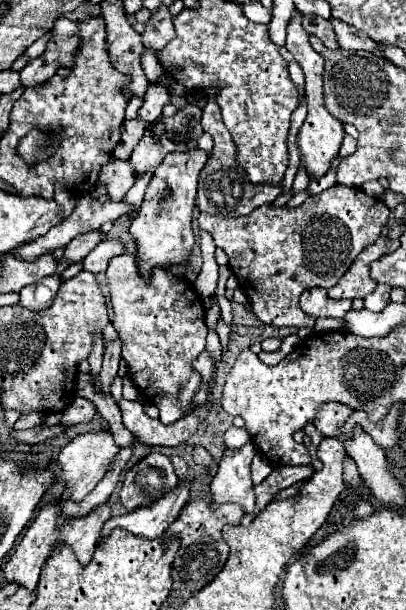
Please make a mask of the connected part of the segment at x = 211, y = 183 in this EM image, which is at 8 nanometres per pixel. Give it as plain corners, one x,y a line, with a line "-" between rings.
216,90
210,92
208,104
202,110
202,128
204,132
208,132
214,138
214,150
212,150
212,158
206,162
204,170
200,172
200,182
198,182
198,208
200,212
206,214
216,214
216,216
244,216
250,214
254,208
262,206
262,204
270,204
280,196
280,186
272,186
272,184
250,184
246,174
242,176
242,170
236,166
234,154
236,154
236,146
232,142
230,132
226,130
222,116
220,116
220,108
216,104

